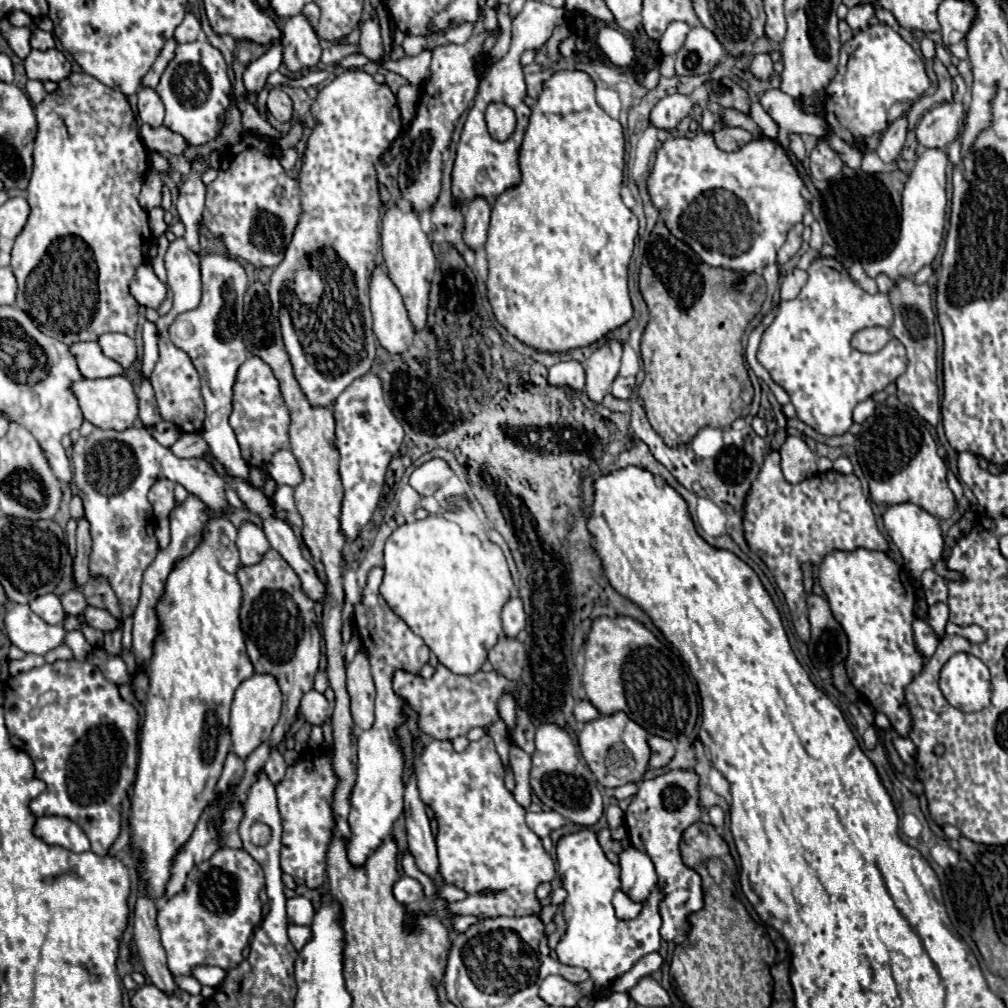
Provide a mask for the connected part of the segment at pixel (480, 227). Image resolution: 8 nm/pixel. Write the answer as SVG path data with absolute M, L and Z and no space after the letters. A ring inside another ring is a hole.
M476 197L468 205L462 207L464 215L464 243L472 249L478 251L486 243L486 231L490 223L490 205L482 199Z

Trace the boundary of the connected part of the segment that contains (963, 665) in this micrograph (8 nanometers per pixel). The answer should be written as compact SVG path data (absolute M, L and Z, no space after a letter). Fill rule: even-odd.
M956 653L940 673L940 689L952 707L966 713L980 711L992 697L988 667L974 655Z

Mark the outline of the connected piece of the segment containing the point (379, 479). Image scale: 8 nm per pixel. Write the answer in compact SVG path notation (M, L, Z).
M368 371L348 385L334 403L336 417L336 447L340 453L340 475L344 483L344 501L340 515L340 531L348 543L352 543L362 527L372 519L382 489L384 475L392 455L400 449L404 429L392 409L384 401L382 381L378 375Z

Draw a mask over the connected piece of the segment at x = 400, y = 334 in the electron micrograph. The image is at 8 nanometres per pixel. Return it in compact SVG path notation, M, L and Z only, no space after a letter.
M376 267L372 275L370 309L374 319L374 335L380 345L392 355L408 351L414 337L414 327L408 319L402 297L388 279L384 267Z

